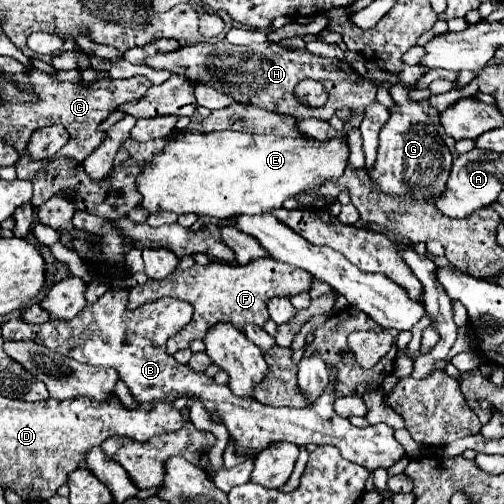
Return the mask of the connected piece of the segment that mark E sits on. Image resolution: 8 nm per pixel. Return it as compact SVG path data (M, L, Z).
M191 129L183 135L177 135L175 139L169 139L169 145L155 155L149 165L145 165L141 177L137 177L137 185L143 195L141 205L151 213L163 209L177 215L195 213L199 217L217 219L229 219L239 213L259 215L283 207L287 199L297 197L299 193L319 191L319 187L327 181L337 181L349 163L349 153L349 145L339 137L317 141L309 135L289 139L277 135L253 135L237 131L205 133L201 129Z

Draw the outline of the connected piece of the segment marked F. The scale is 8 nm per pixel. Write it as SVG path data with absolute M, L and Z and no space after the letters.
M263 257L257 261L251 261L249 265L235 265L225 261L211 261L209 265L193 265L187 271L173 271L167 279L161 281L147 281L141 287L135 287L129 291L129 309L135 309L137 305L161 299L161 297L175 297L181 301L187 301L193 307L193 319L187 327L183 327L177 335L173 335L167 341L167 351L173 355L177 349L185 349L191 345L193 339L205 339L205 333L221 321L231 321L235 329L241 329L249 323L255 323L263 327L269 321L267 311L267 299L273 297L285 297L291 299L299 293L309 293L313 285L313 275L291 267L283 261L275 261L271 257Z

